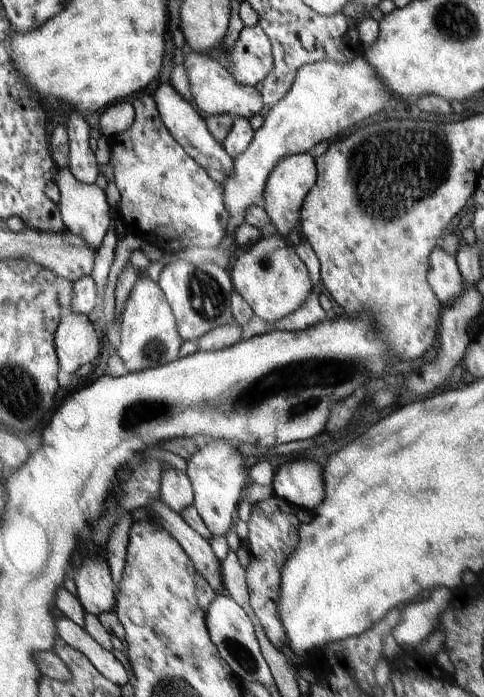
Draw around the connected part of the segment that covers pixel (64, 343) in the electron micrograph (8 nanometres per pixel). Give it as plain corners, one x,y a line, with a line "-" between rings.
61,309
54,342
60,368
74,376
84,364
99,358
100,342
87,315
75,313
72,309

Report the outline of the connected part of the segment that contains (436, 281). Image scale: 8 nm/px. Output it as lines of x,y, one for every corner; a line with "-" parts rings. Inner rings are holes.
436,245
429,256
427,281
441,304
452,302
463,291
463,278
456,257

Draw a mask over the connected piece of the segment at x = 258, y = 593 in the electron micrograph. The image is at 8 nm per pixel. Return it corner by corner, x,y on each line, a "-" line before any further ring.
272,495
252,507
249,531
243,542
249,551
250,563
245,569
249,603
256,615
257,622
264,629
266,638
279,650
287,646
287,636
278,612
280,598
281,568
299,543
299,526
313,519
313,511
295,507
292,503

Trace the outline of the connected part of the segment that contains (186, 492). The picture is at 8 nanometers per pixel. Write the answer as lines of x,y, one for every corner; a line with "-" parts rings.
165,466
159,499
177,513
192,505
194,493
188,475
172,466

